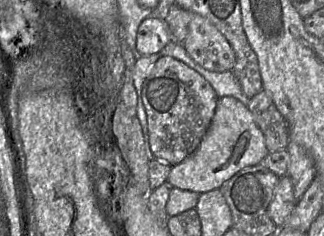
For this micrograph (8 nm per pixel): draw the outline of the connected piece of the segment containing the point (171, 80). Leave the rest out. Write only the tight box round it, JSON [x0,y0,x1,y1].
[141,56,219,167]

